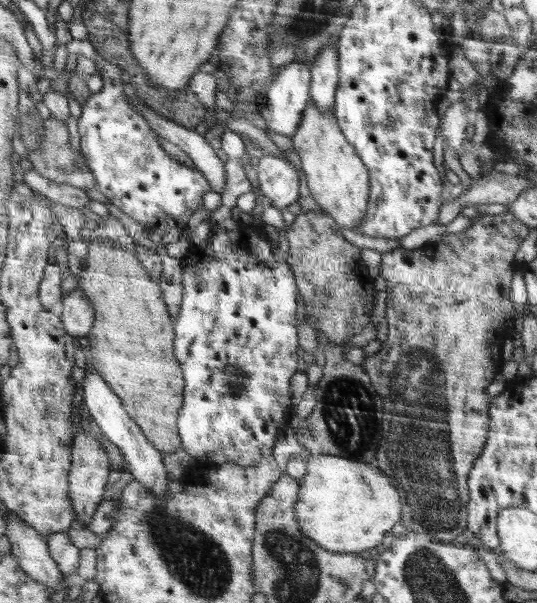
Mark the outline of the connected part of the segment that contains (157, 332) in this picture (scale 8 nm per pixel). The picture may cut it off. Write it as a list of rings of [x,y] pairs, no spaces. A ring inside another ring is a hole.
[[[94,237],[92,240],[87,242],[87,264],[85,270],[81,268],[81,290],[89,298],[90,302],[97,310],[95,315],[95,327],[91,330],[90,335],[86,338],[89,339],[88,353],[89,361],[91,366],[95,370],[101,373],[101,377],[105,379],[105,382],[109,382],[111,390],[119,396],[121,403],[123,404],[124,410],[127,412],[129,417],[135,421],[135,424],[141,429],[141,432],[146,436],[147,440],[162,453],[172,453],[182,448],[181,434],[178,432],[178,416],[181,414],[181,406],[183,406],[183,375],[181,372],[182,363],[178,361],[177,356],[173,356],[173,322],[171,322],[171,316],[167,314],[165,310],[165,304],[163,304],[163,292],[162,288],[159,288],[157,282],[151,282],[149,274],[142,268],[142,264],[139,262],[138,257],[133,252],[127,252],[119,246],[115,246],[113,242],[107,242],[107,240],[98,240]]]

